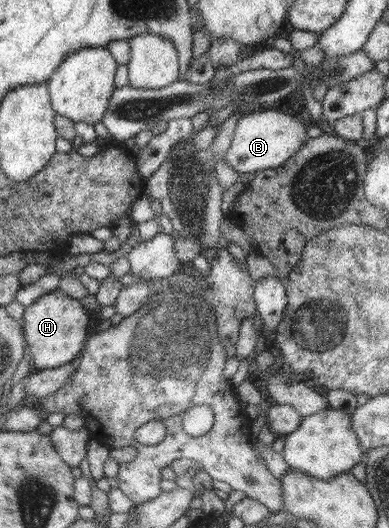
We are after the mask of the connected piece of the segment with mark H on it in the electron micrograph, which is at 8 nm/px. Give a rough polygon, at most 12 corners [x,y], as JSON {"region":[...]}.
{"region":[[54,290],[22,318],[33,370],[76,362],[90,337],[81,300]]}

